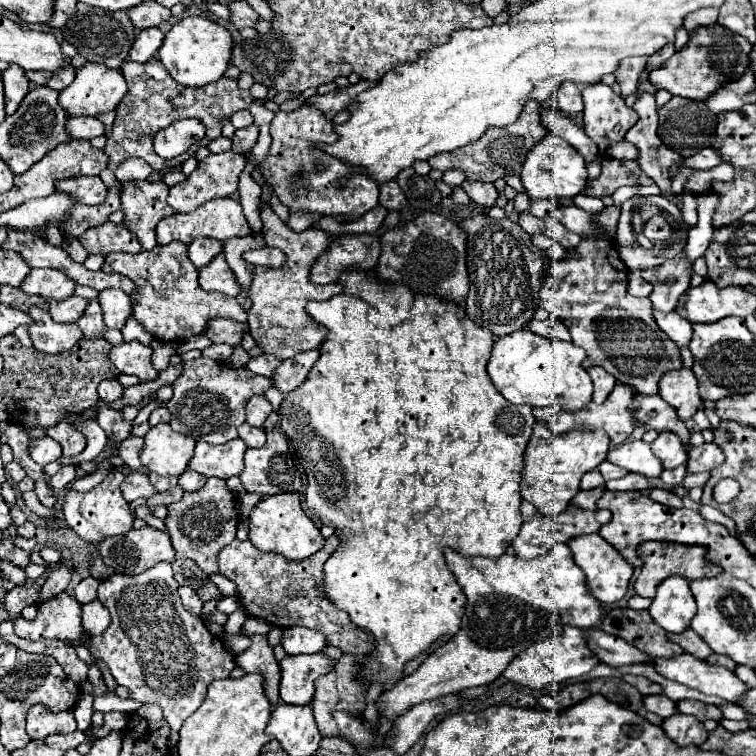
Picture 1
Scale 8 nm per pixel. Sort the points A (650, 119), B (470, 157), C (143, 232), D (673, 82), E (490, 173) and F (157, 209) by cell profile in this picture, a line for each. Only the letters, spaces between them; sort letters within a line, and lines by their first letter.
A
B E
C F
D

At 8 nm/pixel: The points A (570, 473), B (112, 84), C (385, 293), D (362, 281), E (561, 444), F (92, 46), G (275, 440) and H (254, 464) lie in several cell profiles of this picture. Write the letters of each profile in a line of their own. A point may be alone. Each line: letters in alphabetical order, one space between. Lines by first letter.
A E
B
C D
F
G H

